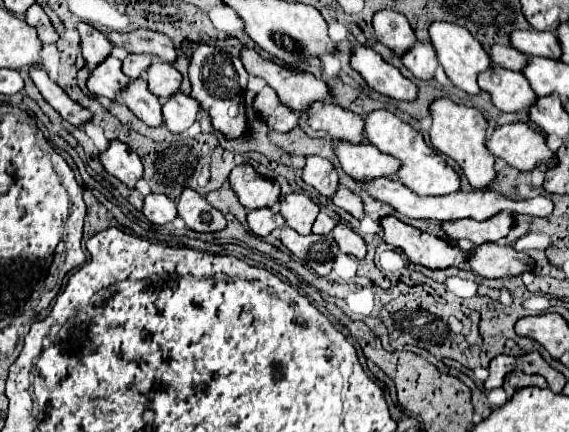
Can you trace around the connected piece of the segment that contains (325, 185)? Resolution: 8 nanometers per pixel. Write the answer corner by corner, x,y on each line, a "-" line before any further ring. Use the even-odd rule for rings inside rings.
307,157
307,165
303,169
303,181
313,185
321,195
333,197
339,187
337,169
329,159
323,157

